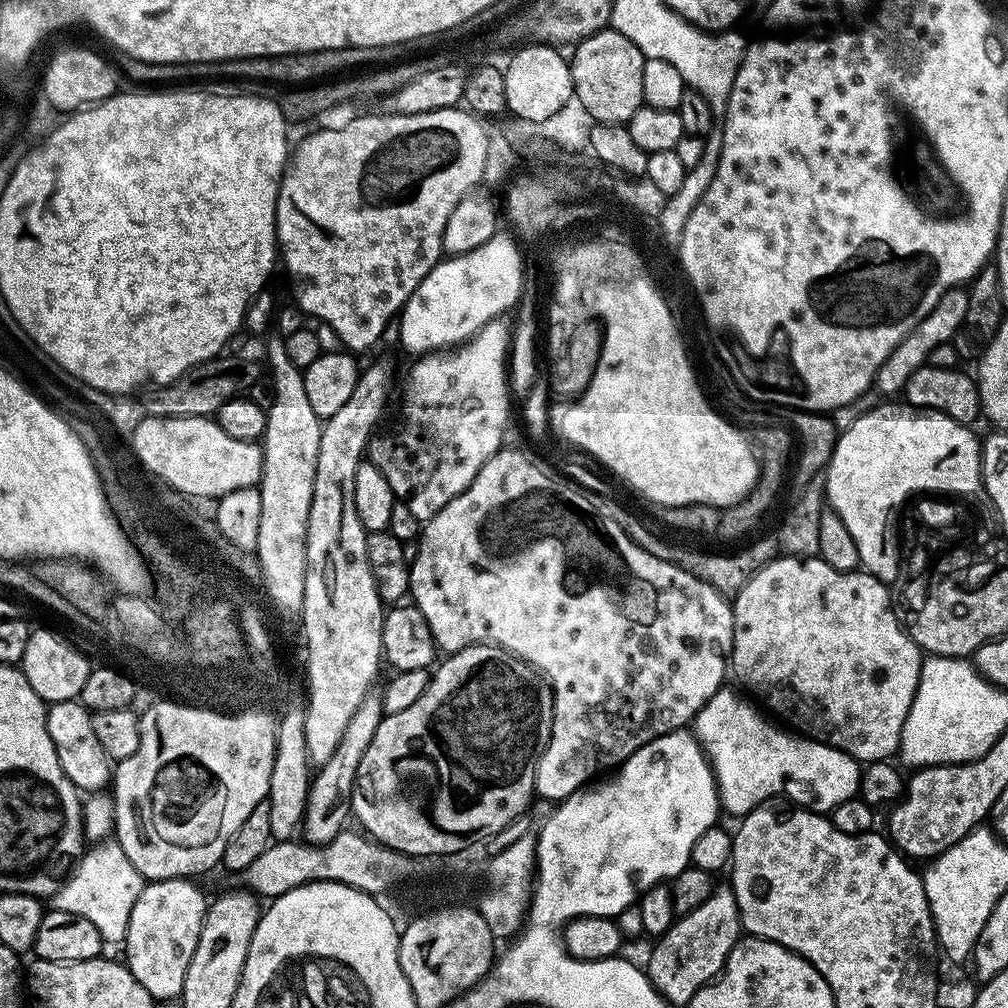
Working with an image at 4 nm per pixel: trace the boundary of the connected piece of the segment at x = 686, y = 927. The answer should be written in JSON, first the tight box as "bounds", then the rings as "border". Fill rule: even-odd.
{"bounds":[646,887,742,1006],"border":[[[713,887],[712,896],[698,906],[690,914],[679,917],[670,928],[664,931],[663,935],[655,942],[656,949],[652,952],[652,957],[648,960],[646,975],[651,980],[656,991],[668,1001],[669,1005],[687,1006],[690,998],[698,994],[698,990],[703,984],[710,984],[724,970],[724,963],[728,960],[730,950],[738,943],[742,936],[742,925],[740,923],[740,911],[736,905],[736,895],[732,893],[731,887]]]}

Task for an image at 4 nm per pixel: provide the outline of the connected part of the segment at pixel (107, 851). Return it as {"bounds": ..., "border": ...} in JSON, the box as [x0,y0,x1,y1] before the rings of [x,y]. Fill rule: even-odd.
{"bounds":[50,838,145,945],"border":[[[108,838],[101,844],[96,844],[87,849],[81,858],[85,865],[83,869],[77,868],[77,872],[69,878],[66,886],[62,886],[50,898],[51,907],[58,912],[67,912],[74,918],[79,918],[85,925],[92,924],[92,932],[103,938],[105,945],[123,945],[130,922],[130,910],[134,910],[134,902],[138,902],[136,888],[143,890],[145,879],[126,858],[126,854],[120,849],[120,843],[114,838]]]}

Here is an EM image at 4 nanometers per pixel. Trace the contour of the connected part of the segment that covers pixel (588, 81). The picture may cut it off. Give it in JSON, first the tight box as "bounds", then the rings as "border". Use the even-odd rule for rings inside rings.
{"bounds":[570,26,645,125],"border":[[[605,26],[593,36],[585,36],[575,45],[576,53],[570,56],[572,91],[580,107],[598,124],[627,125],[628,120],[644,104],[642,94],[642,66],[645,56],[626,34],[618,34]]]}

